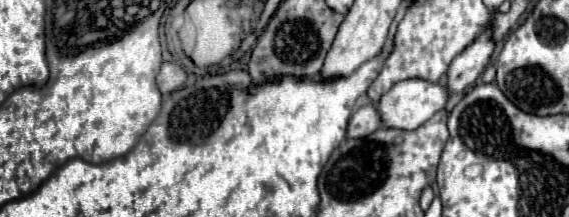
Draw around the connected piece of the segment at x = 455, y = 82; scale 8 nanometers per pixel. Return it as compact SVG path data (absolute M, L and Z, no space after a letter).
M487 26L485 34L481 34L469 48L465 48L449 66L447 70L447 88L451 94L459 94L465 88L469 88L487 68L487 62L493 54L495 44L489 38L489 28Z

